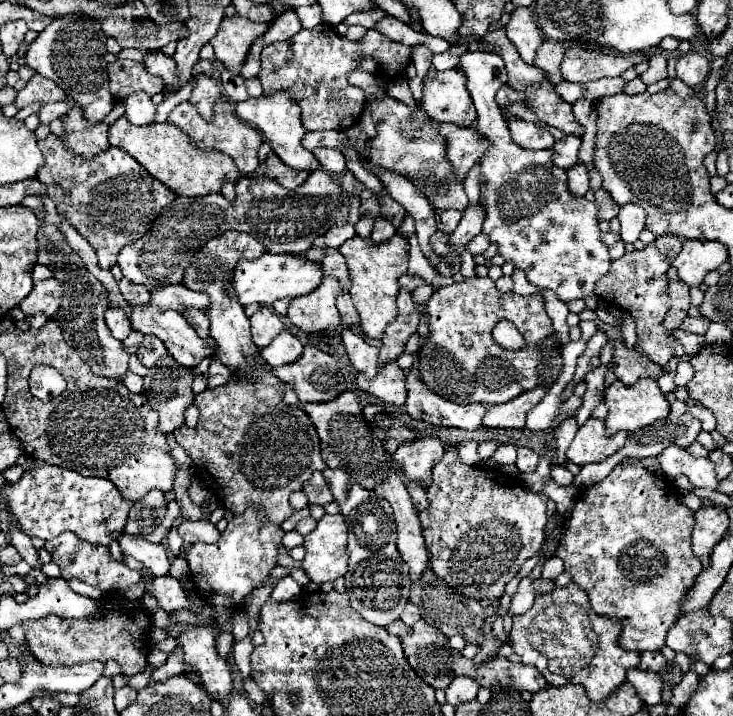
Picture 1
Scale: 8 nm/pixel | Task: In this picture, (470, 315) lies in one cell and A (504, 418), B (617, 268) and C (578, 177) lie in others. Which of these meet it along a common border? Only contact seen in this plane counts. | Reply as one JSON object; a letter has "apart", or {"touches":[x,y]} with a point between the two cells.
{"A":{"touches":[520,393]},"B":"apart","C":"apart"}

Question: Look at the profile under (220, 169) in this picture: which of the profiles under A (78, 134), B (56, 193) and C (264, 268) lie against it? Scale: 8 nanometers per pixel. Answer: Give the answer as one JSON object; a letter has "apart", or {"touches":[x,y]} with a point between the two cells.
{"A":{"touches":[107,136]},"B":{"touches":[145,168]},"C":"apart"}

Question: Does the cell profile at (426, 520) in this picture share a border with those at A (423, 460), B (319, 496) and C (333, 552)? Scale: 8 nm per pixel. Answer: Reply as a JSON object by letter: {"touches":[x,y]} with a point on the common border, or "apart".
{"A":{"touches":[435,464]},"B":"apart","C":"apart"}

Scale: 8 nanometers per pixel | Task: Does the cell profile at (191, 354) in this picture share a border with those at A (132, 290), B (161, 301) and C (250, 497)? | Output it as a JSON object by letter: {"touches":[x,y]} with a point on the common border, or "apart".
{"A":{"touches":[137,304]},"B":{"touches":[166,309]},"C":{"touches":[215,345]}}

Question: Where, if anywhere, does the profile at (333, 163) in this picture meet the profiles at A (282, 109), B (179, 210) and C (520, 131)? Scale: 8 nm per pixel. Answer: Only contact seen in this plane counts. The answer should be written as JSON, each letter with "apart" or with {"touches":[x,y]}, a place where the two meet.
{"A":{"touches":[316,159]},"B":{"touches":[326,171]},"C":"apart"}

